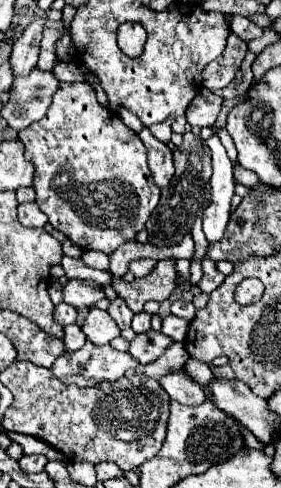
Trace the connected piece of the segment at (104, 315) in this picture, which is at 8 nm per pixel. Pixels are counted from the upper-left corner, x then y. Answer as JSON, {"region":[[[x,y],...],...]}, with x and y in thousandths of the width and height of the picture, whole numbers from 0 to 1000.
{"region":[[[352,631],[317,635],[288,676],[302,680],[310,697],[324,697],[345,709],[388,705],[402,693],[431,689],[431,676],[409,664],[409,656],[395,652],[395,643],[381,635],[352,635]]]}

